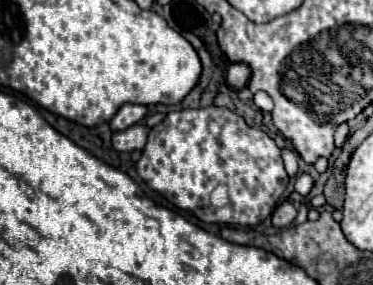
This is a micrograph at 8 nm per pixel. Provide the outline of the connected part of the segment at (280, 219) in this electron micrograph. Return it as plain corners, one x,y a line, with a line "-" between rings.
284,201
284,203
280,203
278,207
276,207
276,211
274,211
274,215
272,215
272,225
274,227
288,227
292,221
294,221
294,217
296,217
296,207
290,203
290,201

